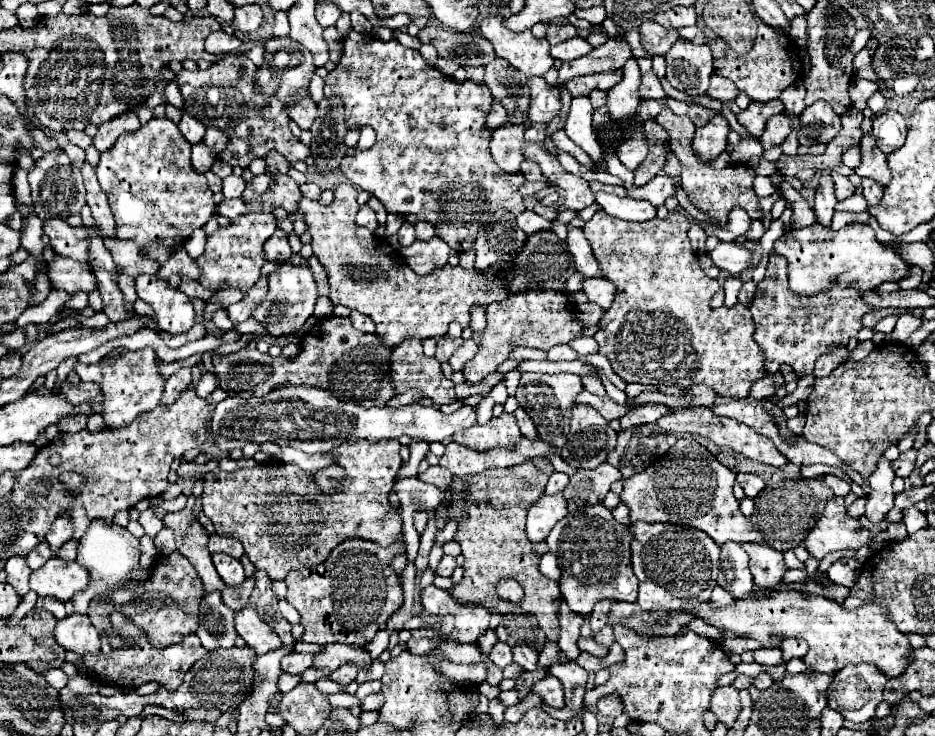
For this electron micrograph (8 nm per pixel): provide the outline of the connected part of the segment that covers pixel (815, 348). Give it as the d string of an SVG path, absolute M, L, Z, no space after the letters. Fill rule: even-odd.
M772 254L768 260L766 276L756 286L750 312L756 324L754 342L764 352L764 368L768 374L780 372L782 364L794 368L798 376L808 376L814 372L814 362L818 356L830 352L836 344L844 344L858 334L862 328L862 316L872 312L870 306L860 298L858 290L840 290L832 286L828 294L816 294L816 298L796 298L788 290L788 262Z

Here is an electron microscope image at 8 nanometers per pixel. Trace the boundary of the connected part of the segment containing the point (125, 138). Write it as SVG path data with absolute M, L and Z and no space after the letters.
M162 116L152 118L136 132L124 132L110 150L102 152L96 172L114 214L114 238L132 240L140 248L148 242L164 242L164 246L174 248L208 222L214 214L212 190L206 176L194 170L190 148L178 126Z

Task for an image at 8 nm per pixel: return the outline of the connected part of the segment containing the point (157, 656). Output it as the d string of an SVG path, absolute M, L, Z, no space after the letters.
M112 614L112 624L124 636L136 638L138 644L132 648L124 648L124 650L112 650L110 656L104 656L102 652L98 656L88 654L88 658L84 658L84 664L88 668L88 674L94 676L94 680L108 678L112 684L116 684L120 688L128 688L128 690L134 690L134 688L142 686L144 682L154 680L160 686L164 686L168 692L174 692L182 684L182 678L192 668L192 664L196 660L200 660L204 654L208 654L208 650L204 650L204 646L196 638L196 634L190 634L188 638L184 638L184 642L180 646L170 646L168 650L152 650L152 646L148 646L148 638L144 638L144 634L132 626L130 618L126 618L122 614Z

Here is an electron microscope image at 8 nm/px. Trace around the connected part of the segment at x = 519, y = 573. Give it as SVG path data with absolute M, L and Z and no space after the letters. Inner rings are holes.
M532 458L512 468L492 468L474 476L456 476L450 484L450 514L466 514L454 534L454 540L462 546L462 556L466 558L464 580L460 586L454 586L458 602L474 602L494 610L494 588L498 580L514 578L524 588L524 598L518 606L538 618L548 640L558 640L558 608L562 604L560 588L540 572L540 554L534 552L524 530L526 512L544 494L552 472L554 468L548 458Z

